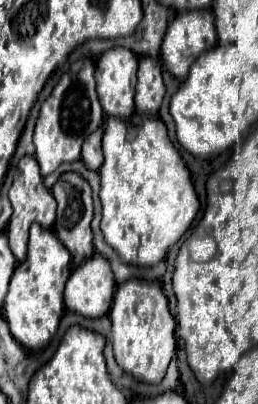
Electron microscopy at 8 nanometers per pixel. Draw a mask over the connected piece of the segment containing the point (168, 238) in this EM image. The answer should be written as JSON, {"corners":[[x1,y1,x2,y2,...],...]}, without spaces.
{"corners":[[139,113,127,121,107,119,103,155,105,161,99,177,105,243,119,253,123,263,153,267,167,257,169,247,183,237,199,211,199,197,193,189,189,169,169,141,163,121]]}

